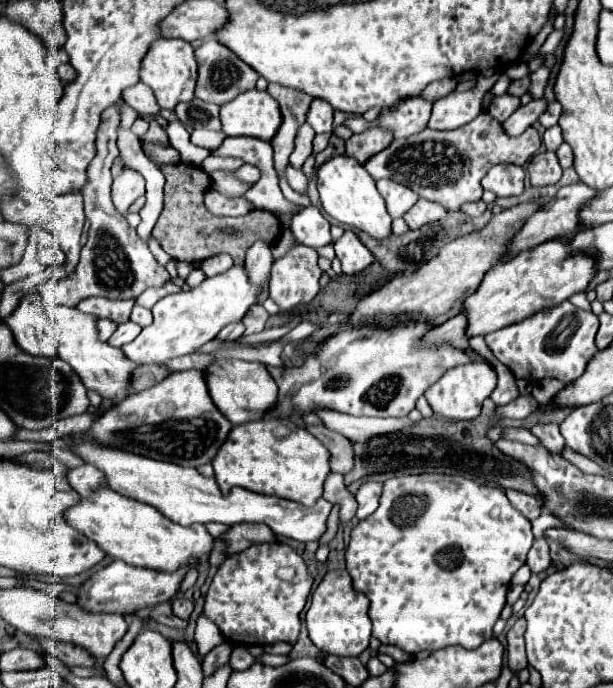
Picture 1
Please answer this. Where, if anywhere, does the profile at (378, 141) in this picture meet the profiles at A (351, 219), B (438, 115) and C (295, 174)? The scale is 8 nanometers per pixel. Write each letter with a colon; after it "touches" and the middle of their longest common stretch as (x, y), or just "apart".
A: touches (355, 159)
B: apart
C: apart

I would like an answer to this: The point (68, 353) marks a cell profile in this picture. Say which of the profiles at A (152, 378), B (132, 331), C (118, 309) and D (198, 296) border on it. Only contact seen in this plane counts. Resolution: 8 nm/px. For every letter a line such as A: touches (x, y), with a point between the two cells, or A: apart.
A: touches (130, 379)
B: touches (112, 345)
C: touches (87, 312)
D: touches (127, 356)

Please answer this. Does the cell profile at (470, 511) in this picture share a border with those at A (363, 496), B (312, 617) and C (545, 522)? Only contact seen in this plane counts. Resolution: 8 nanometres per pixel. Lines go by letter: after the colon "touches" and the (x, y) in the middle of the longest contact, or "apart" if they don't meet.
A: touches (377, 506)
B: touches (367, 599)
C: touches (531, 531)

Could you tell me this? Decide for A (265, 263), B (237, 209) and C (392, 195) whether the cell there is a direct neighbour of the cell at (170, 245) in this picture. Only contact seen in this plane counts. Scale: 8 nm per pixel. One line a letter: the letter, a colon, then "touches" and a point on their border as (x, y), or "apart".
A: touches (251, 245)
B: touches (225, 216)
C: apart

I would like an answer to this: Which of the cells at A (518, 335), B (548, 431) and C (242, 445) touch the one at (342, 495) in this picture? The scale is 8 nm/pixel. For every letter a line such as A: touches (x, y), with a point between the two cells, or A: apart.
A: apart
B: apart
C: touches (323, 483)

